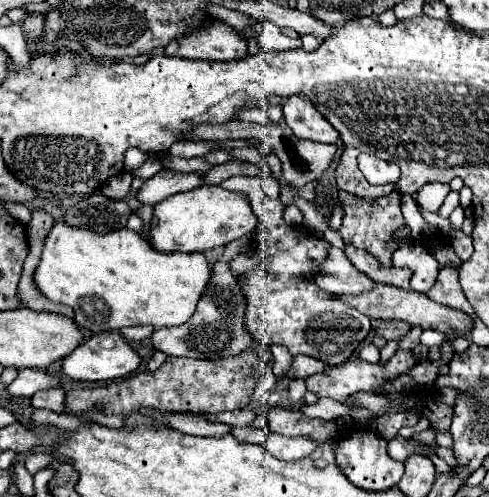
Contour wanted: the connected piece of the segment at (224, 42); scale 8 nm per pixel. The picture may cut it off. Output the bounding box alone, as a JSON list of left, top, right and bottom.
[165,21,249,61]

